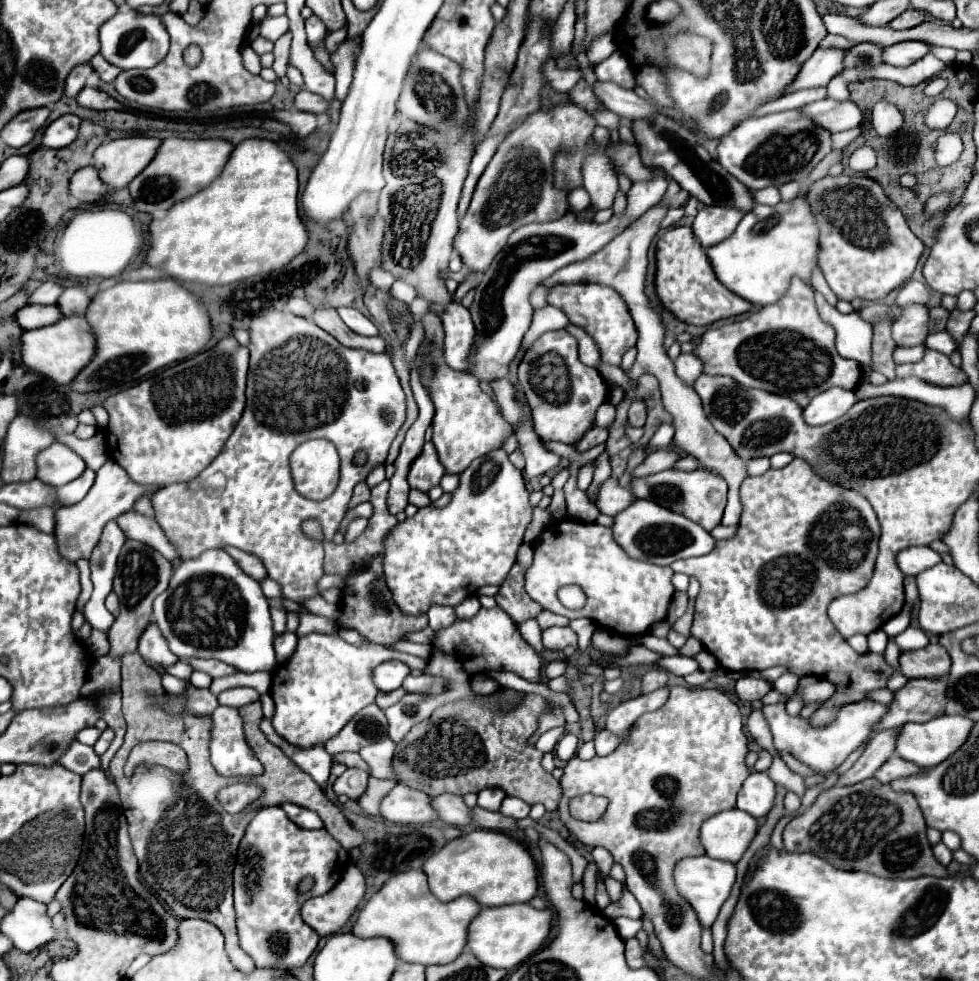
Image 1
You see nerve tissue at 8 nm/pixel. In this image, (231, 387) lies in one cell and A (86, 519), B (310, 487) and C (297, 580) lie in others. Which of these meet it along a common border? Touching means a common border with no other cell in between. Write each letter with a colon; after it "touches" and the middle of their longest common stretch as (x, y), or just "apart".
A: touches (131, 477)
B: apart
C: touches (233, 428)

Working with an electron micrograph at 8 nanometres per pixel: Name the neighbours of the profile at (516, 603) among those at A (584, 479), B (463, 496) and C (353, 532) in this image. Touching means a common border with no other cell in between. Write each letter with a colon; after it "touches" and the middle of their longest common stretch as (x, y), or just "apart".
A: apart
B: touches (512, 565)
C: apart

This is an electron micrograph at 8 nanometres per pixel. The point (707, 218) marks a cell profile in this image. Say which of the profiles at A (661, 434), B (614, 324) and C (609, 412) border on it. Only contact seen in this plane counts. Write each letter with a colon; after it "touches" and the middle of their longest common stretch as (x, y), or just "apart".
A: apart
B: apart
C: apart

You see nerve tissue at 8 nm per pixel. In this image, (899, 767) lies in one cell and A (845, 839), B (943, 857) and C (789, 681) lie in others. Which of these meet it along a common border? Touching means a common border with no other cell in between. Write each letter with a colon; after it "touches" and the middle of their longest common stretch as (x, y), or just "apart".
A: touches (879, 780)
B: apart
C: apart

